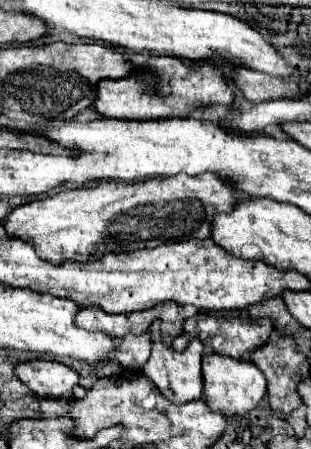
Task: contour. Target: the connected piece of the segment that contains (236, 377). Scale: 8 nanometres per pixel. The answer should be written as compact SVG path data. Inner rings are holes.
M204 352L202 356L202 374L204 374L204 400L210 410L224 416L240 416L256 408L258 402L266 396L266 378L264 374L246 360L236 360L220 356L216 352Z

